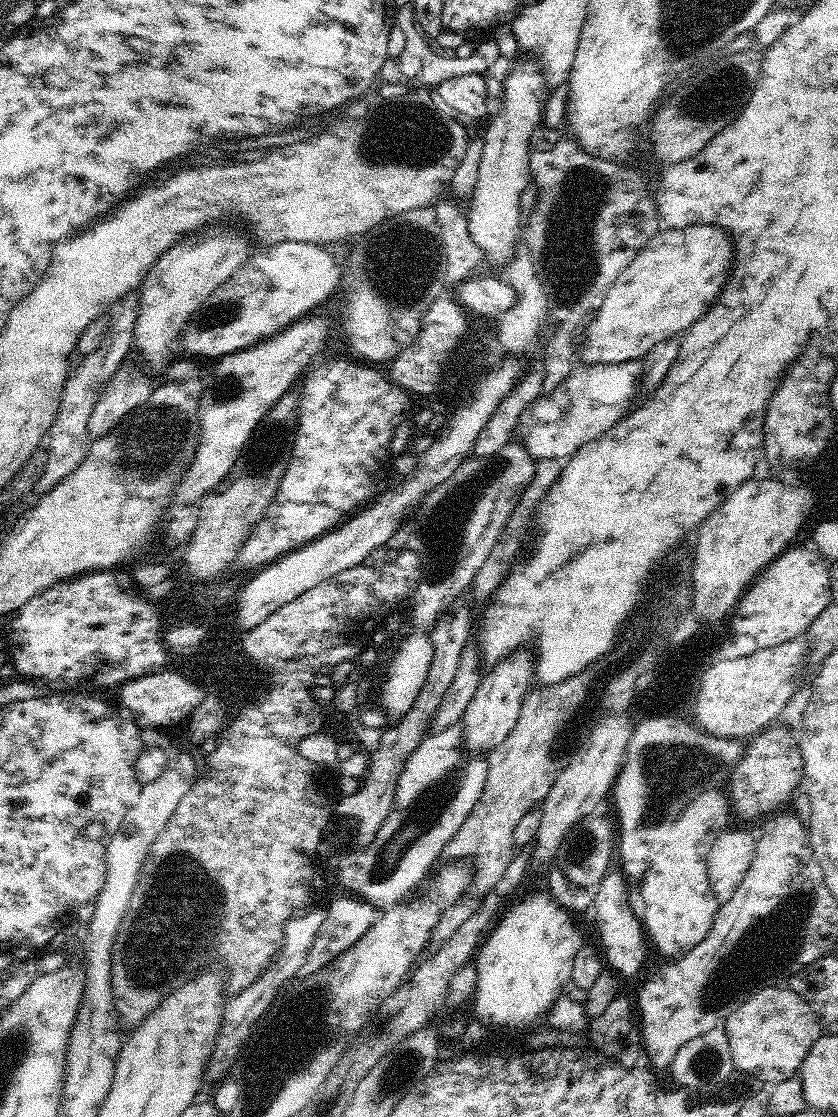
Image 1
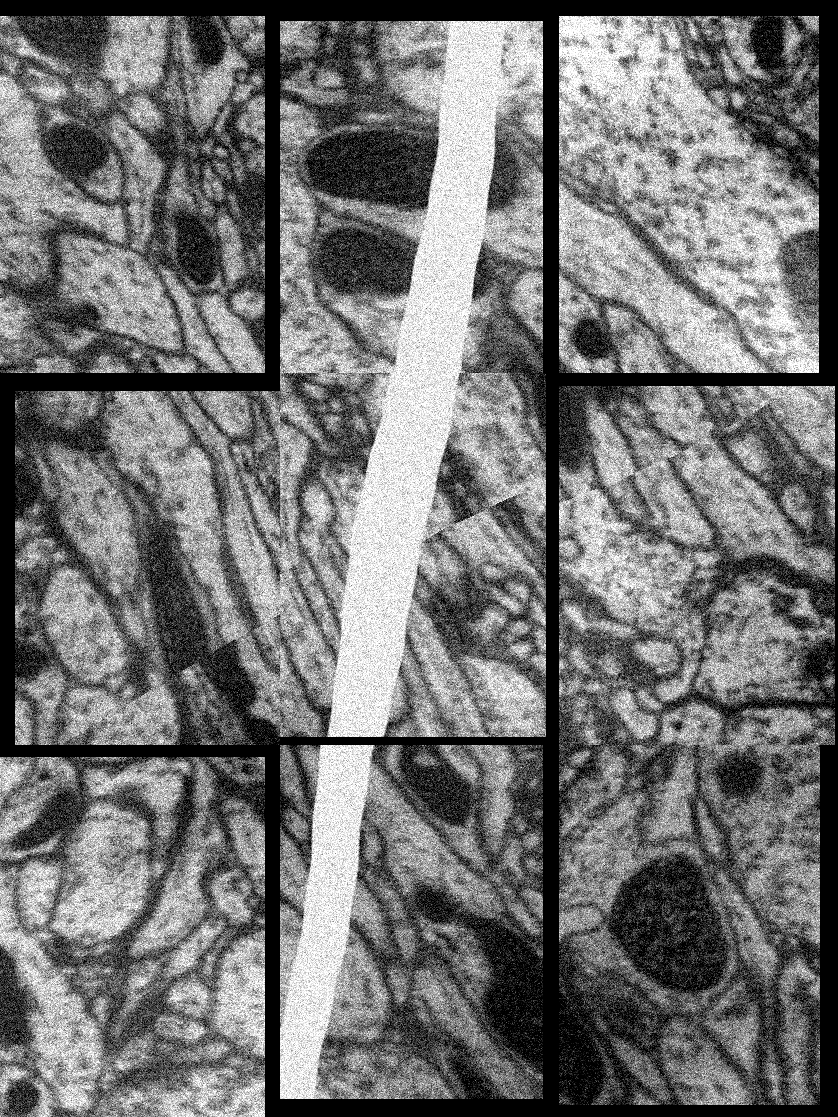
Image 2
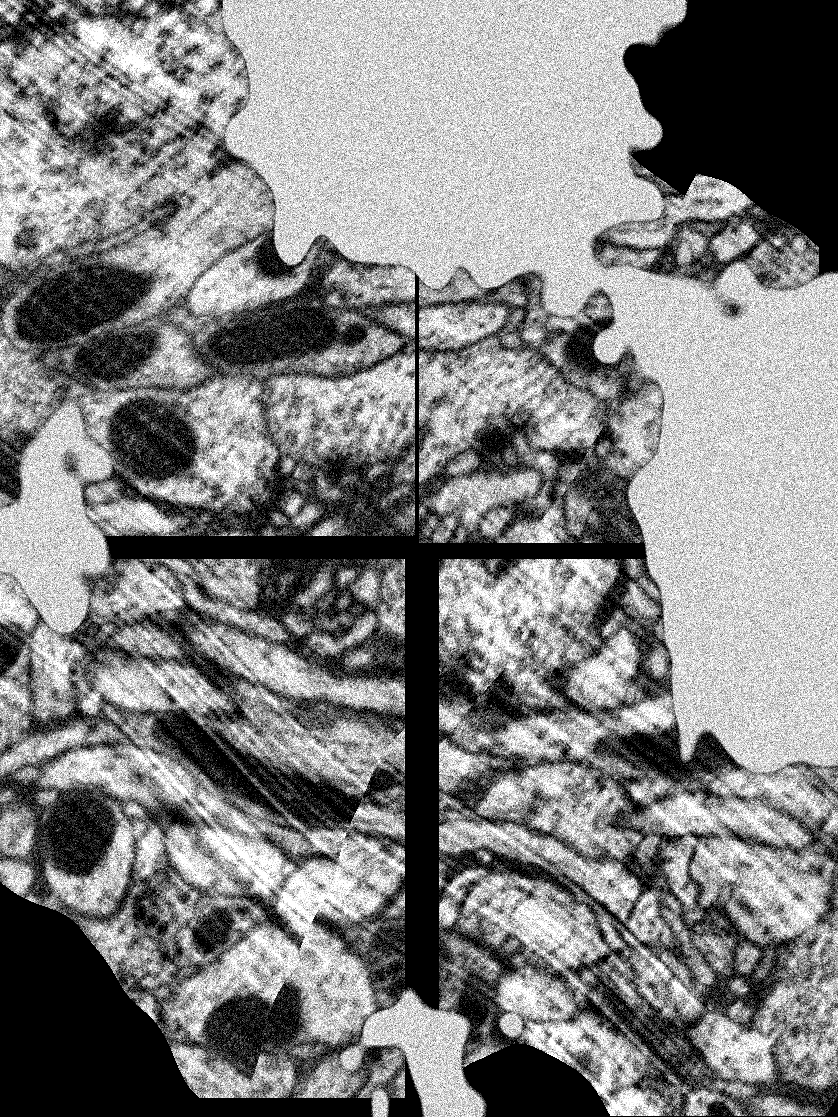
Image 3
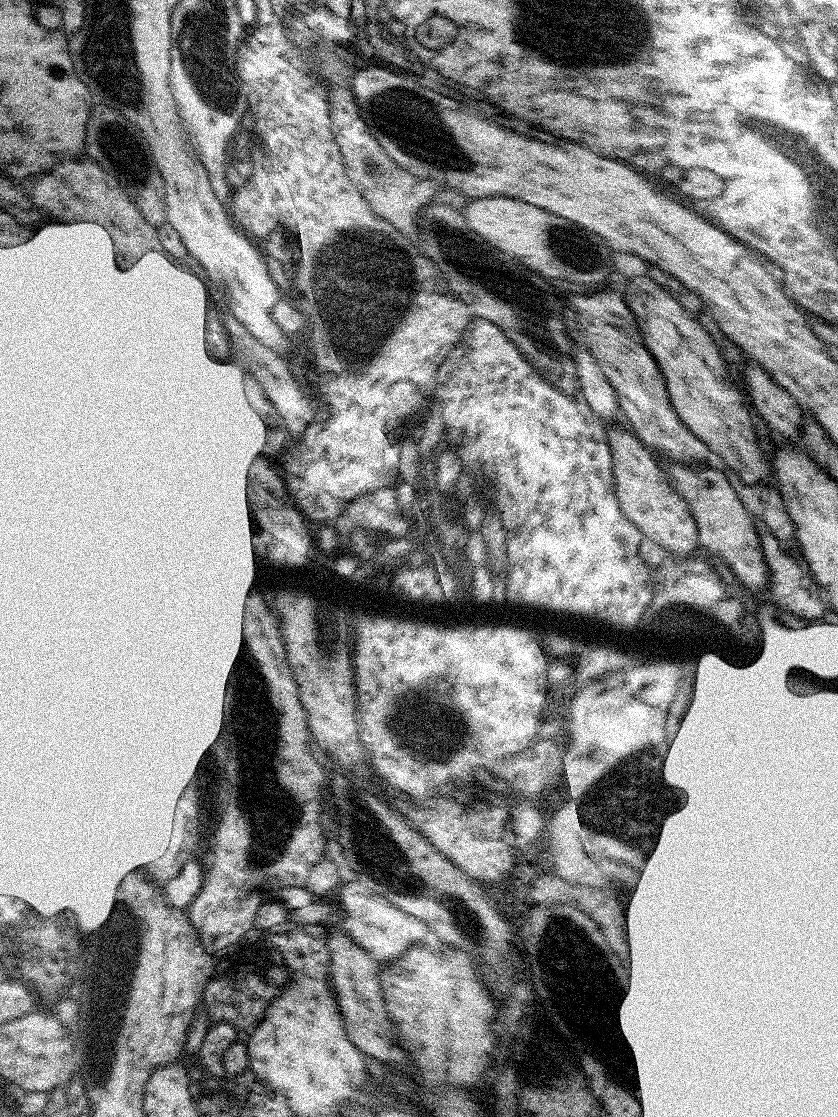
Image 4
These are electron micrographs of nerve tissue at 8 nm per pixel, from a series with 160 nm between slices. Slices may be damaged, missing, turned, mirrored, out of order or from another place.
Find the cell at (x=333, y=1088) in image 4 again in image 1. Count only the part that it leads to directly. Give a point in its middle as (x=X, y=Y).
(x=527, y=962)

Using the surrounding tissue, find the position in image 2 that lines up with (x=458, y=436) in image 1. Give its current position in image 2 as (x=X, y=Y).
(x=310, y=425)

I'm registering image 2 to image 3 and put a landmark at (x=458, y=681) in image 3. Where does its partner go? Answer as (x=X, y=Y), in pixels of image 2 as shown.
(x=331, y=615)

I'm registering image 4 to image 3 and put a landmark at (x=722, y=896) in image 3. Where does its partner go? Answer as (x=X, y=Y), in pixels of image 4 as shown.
(x=262, y=977)

